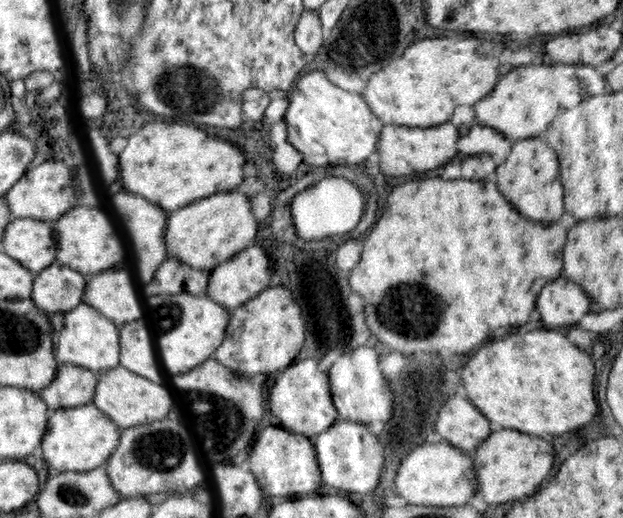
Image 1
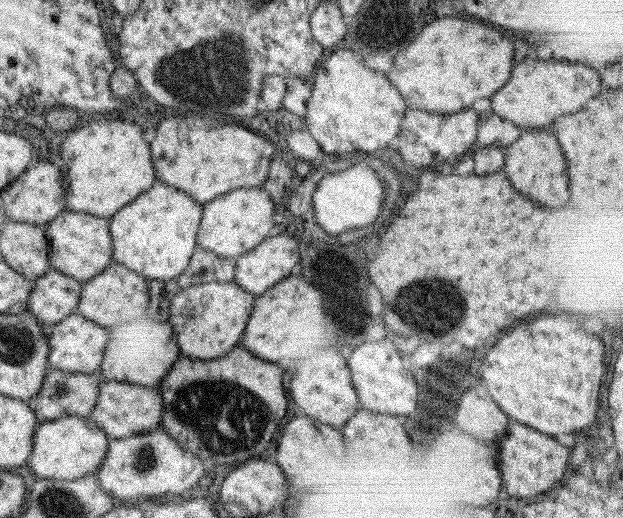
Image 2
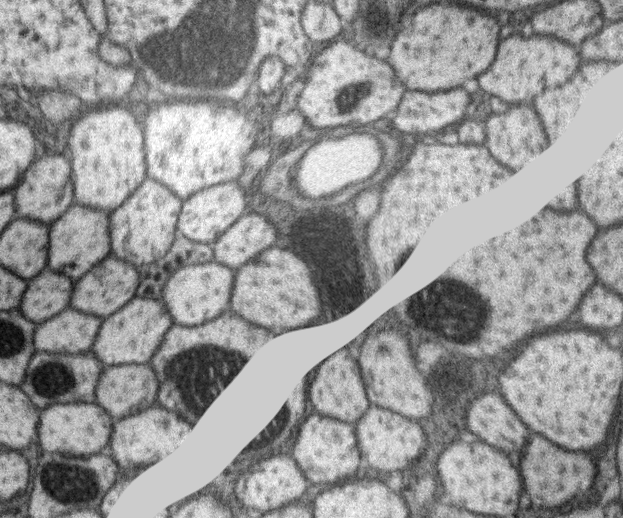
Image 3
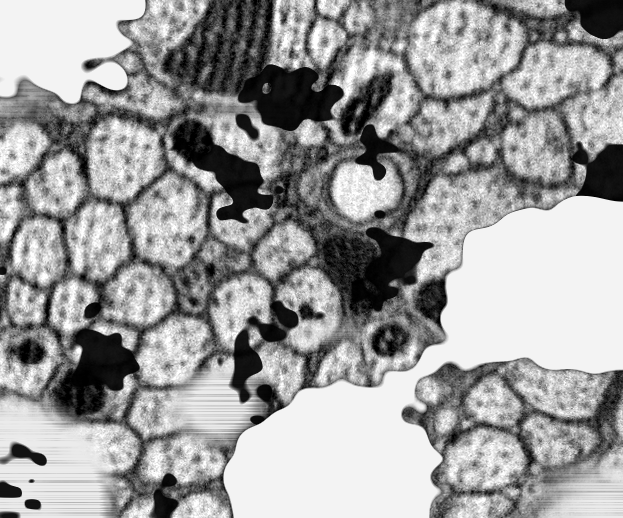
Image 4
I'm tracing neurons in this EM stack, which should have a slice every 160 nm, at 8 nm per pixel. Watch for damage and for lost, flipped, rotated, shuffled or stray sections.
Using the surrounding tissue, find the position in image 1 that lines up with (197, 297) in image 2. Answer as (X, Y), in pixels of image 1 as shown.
(176, 304)

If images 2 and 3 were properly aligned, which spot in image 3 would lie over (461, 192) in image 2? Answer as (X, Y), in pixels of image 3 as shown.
(445, 161)

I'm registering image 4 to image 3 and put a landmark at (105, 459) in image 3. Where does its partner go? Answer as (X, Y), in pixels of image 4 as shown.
(117, 482)

